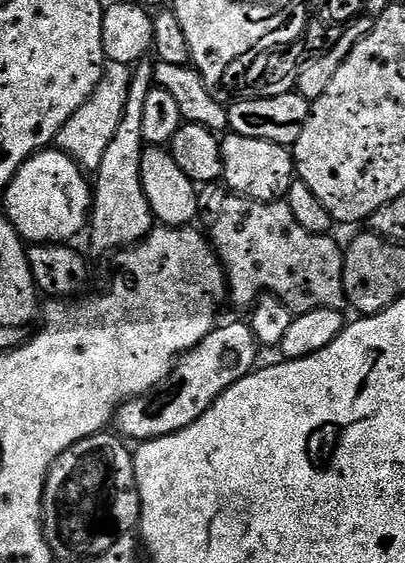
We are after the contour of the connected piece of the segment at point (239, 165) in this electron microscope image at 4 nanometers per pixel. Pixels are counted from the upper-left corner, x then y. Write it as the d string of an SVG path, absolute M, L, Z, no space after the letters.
M234 133L222 136L223 177L228 192L244 199L277 203L286 200L289 189L297 181L295 160L288 148L277 145L273 141L261 141L257 137L245 137Z

